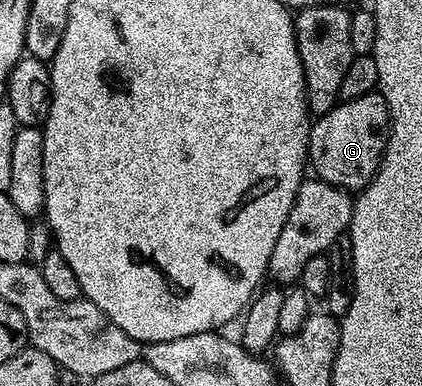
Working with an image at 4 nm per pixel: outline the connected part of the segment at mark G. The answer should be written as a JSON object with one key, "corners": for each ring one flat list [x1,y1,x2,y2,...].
{"corners":[[378,91,336,104,333,110,318,117,311,126,309,164,312,169,315,167,314,175,351,194,366,188,383,160,390,126,387,103]]}

